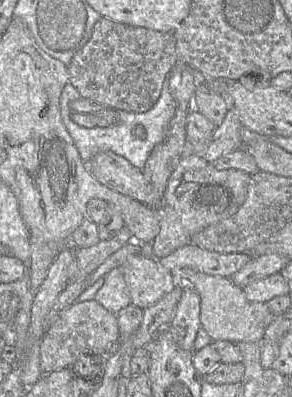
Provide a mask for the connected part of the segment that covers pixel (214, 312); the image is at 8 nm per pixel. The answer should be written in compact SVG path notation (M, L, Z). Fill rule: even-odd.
M181 268L172 272L181 285L191 286L200 297L200 324L212 341L223 340L232 343L260 342L264 337L265 326L251 311L242 288L236 286L230 277L212 276L192 268Z

